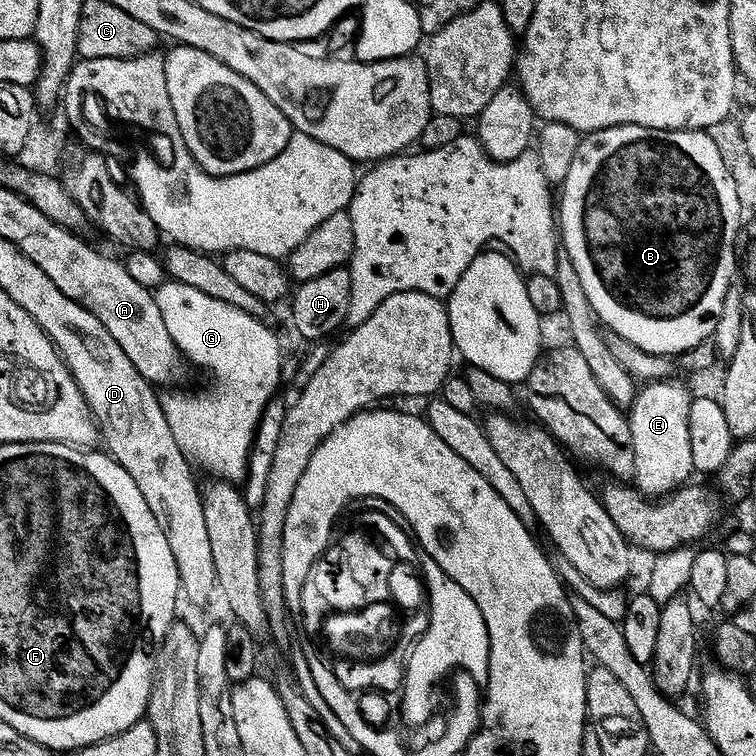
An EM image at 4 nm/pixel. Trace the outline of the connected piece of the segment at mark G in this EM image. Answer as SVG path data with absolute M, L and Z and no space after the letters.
M168 278L154 293L166 329L176 343L177 350L189 361L192 359L198 367L212 372L213 384L205 392L168 392L160 396L160 405L166 414L166 422L170 422L174 442L178 442L182 454L197 469L205 468L213 472L213 477L221 480L243 481L259 419L266 415L264 407L271 402L280 384L280 340L263 324L265 321L261 317L212 298L193 286Z

